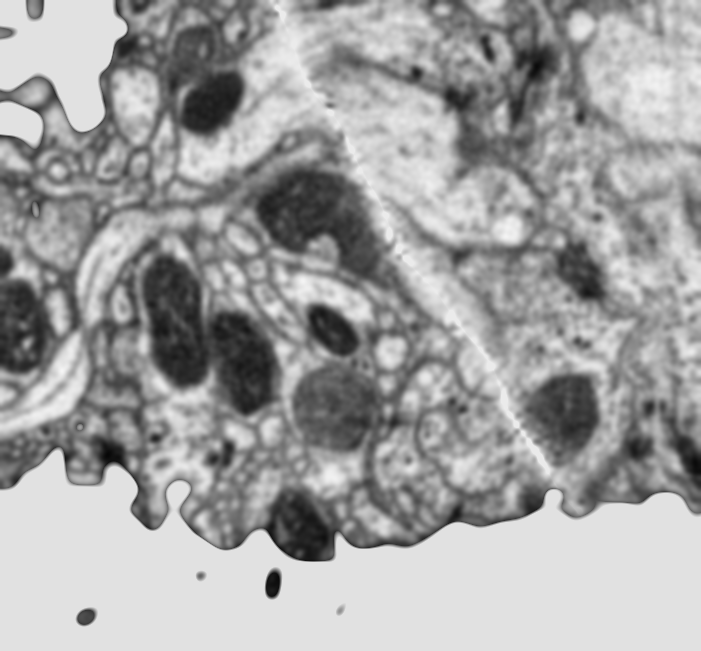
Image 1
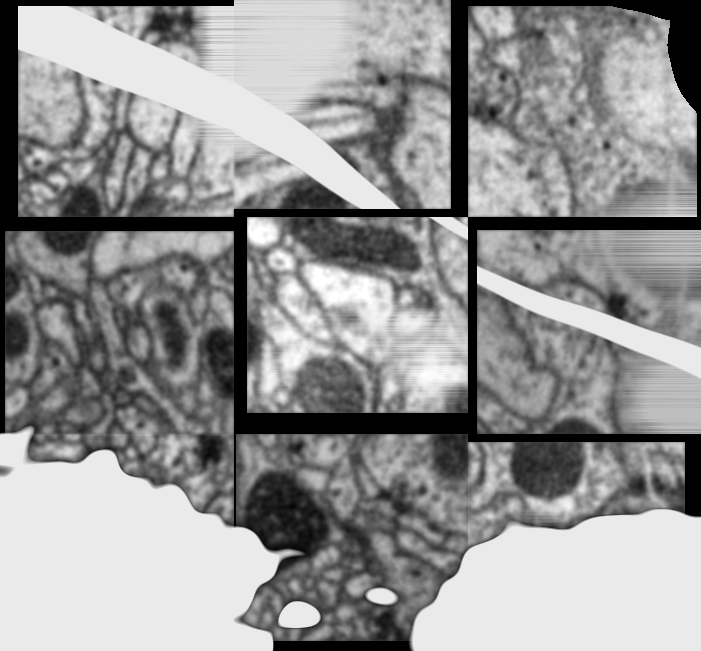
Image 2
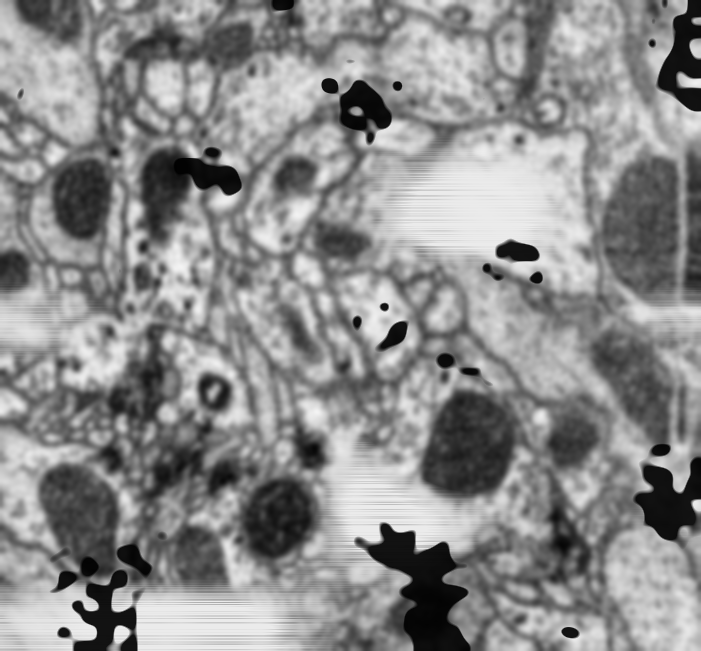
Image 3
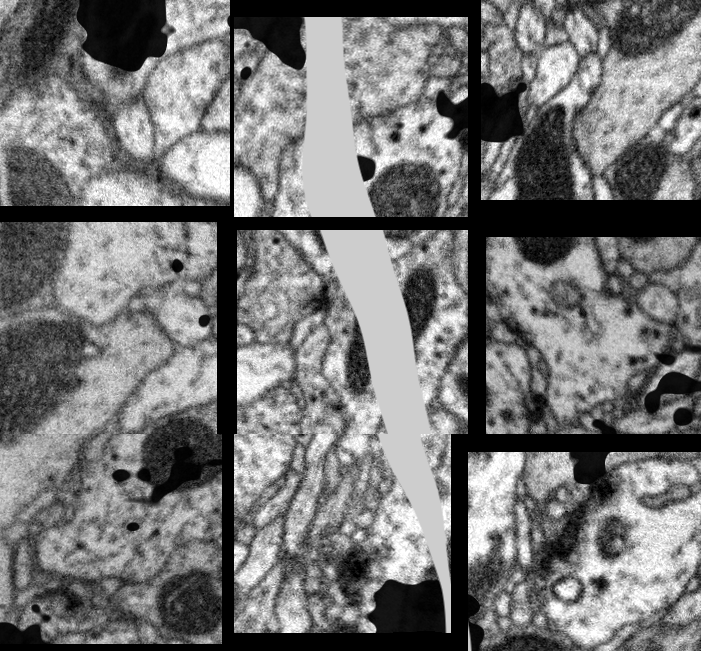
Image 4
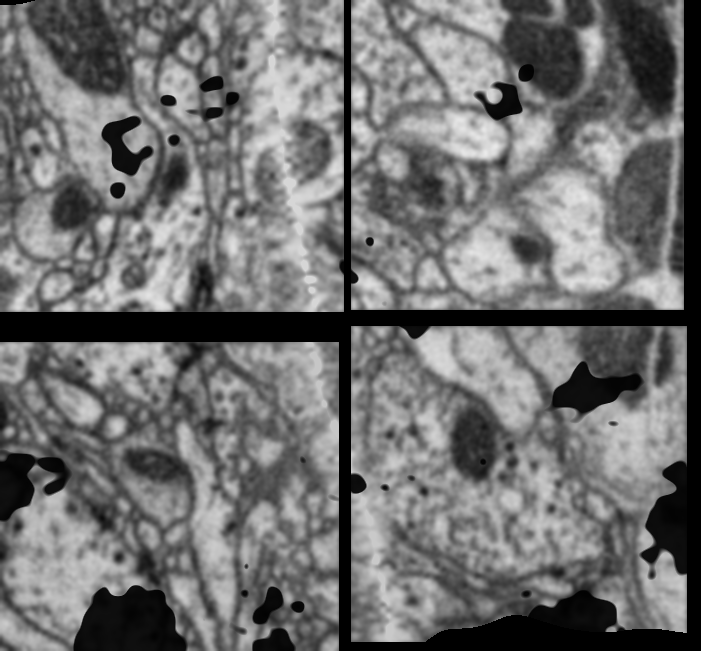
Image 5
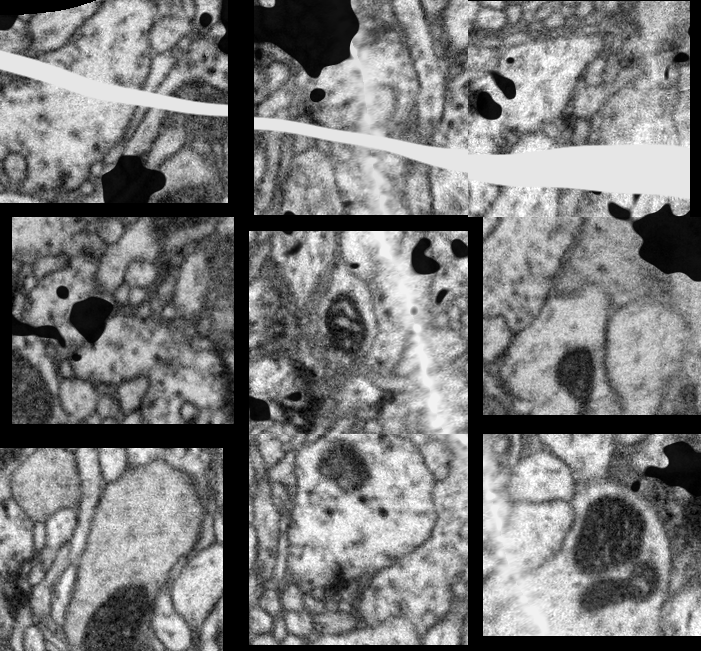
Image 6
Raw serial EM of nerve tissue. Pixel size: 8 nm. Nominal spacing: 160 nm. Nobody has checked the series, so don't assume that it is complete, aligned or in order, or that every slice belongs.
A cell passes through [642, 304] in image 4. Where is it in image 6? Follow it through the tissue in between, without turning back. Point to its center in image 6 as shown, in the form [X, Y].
[78, 396]

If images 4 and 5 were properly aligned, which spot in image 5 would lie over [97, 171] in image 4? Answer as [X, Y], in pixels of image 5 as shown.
[571, 154]

